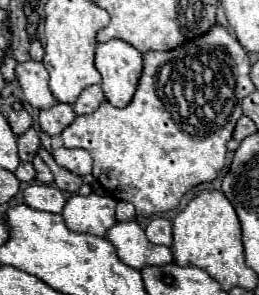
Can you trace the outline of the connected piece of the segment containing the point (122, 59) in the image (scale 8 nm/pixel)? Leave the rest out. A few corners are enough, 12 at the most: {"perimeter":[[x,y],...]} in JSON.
{"perimeter":[[124,40],[96,48],[106,100],[122,108],[136,92],[142,54]]}

